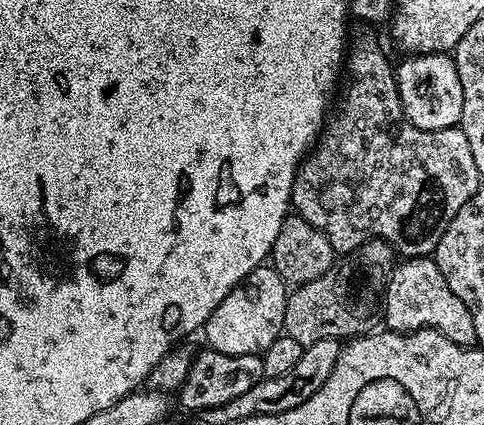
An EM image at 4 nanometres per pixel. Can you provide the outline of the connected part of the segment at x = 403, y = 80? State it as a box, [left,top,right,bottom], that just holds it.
[395,54,463,130]

